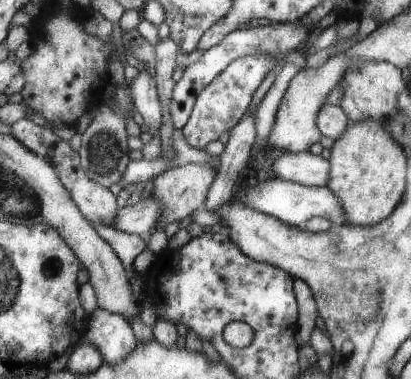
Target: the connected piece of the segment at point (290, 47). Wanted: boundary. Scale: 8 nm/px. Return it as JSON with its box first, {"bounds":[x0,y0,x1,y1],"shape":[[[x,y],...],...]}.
{"bounds":[169,20,313,128],"shape":[[[304,20],[301,24],[298,22],[271,22],[269,25],[258,26],[257,28],[242,27],[242,29],[230,32],[217,46],[205,52],[197,63],[184,69],[184,75],[174,87],[169,105],[174,127],[183,128],[188,123],[202,90],[209,83],[212,83],[214,78],[220,75],[220,72],[224,71],[233,61],[250,54],[263,54],[264,56],[279,56],[282,54],[286,56],[293,52],[313,30],[310,22]]]}

